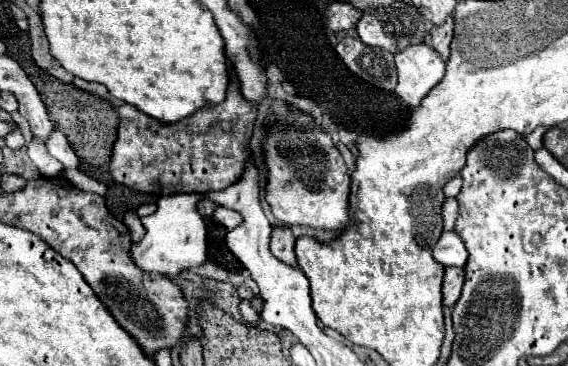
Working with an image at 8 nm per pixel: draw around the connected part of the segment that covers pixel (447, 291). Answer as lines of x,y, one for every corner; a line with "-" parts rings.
455,266
445,268
445,278
443,278
443,304
445,306
451,308
459,300
463,280
465,280
463,268
455,268

